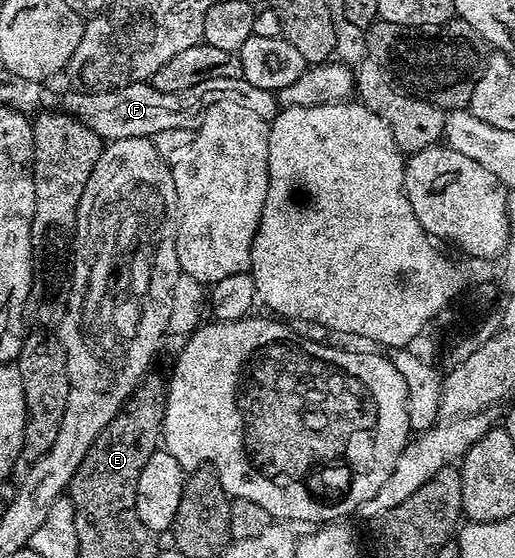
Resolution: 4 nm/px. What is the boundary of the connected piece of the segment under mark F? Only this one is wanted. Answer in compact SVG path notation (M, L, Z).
M237 77L205 79L205 83L197 83L197 87L189 87L189 91L180 93L157 91L150 83L132 83L104 93L74 92L64 99L62 108L71 116L78 117L107 143L134 137L154 138L155 133L167 133L170 129L194 130L213 106L224 103L238 105L240 109L264 119L274 118L281 109L279 98L272 90L253 87L246 79Z

